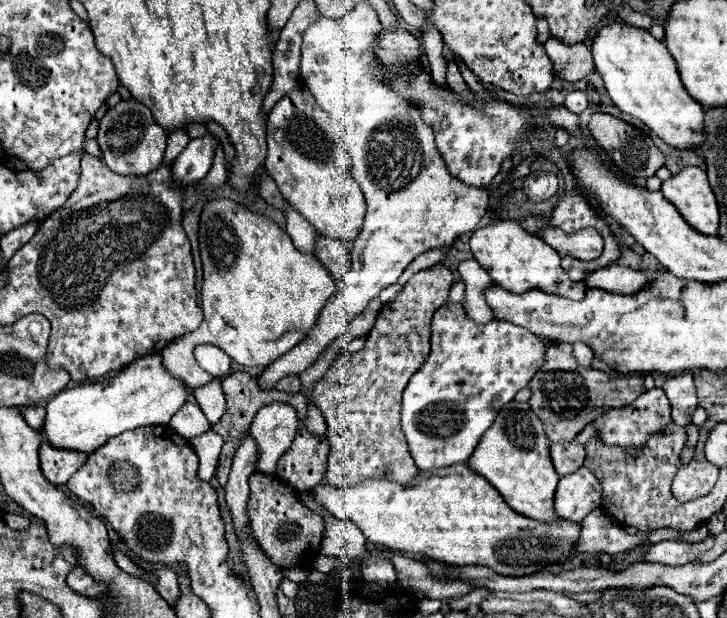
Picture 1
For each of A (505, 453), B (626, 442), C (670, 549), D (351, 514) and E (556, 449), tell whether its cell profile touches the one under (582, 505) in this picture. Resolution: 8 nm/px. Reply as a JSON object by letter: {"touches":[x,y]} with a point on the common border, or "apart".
{"A":{"touches":[553,498]},"B":"apart","C":"apart","D":{"touches":[569,519]},"E":{"touches":[572,472]}}

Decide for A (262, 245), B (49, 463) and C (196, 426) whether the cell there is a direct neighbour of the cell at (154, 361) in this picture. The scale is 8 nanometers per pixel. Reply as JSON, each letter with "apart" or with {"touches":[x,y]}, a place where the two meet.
{"A":{"touches":[172,372]},"B":{"touches":[64,448]},"C":{"touches":[175,413]}}

